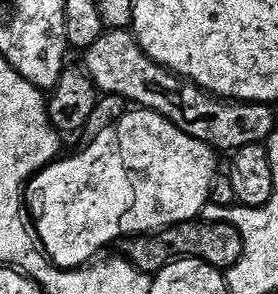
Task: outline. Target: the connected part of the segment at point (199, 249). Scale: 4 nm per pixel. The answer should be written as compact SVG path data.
M196 218L182 220L179 224L171 224L167 228L158 229L138 238L127 238L122 241L126 263L132 264L139 271L154 274L168 264L170 260L178 260L181 256L192 256L198 260L209 262L209 266L226 270L241 258L243 239L233 225L224 220Z

